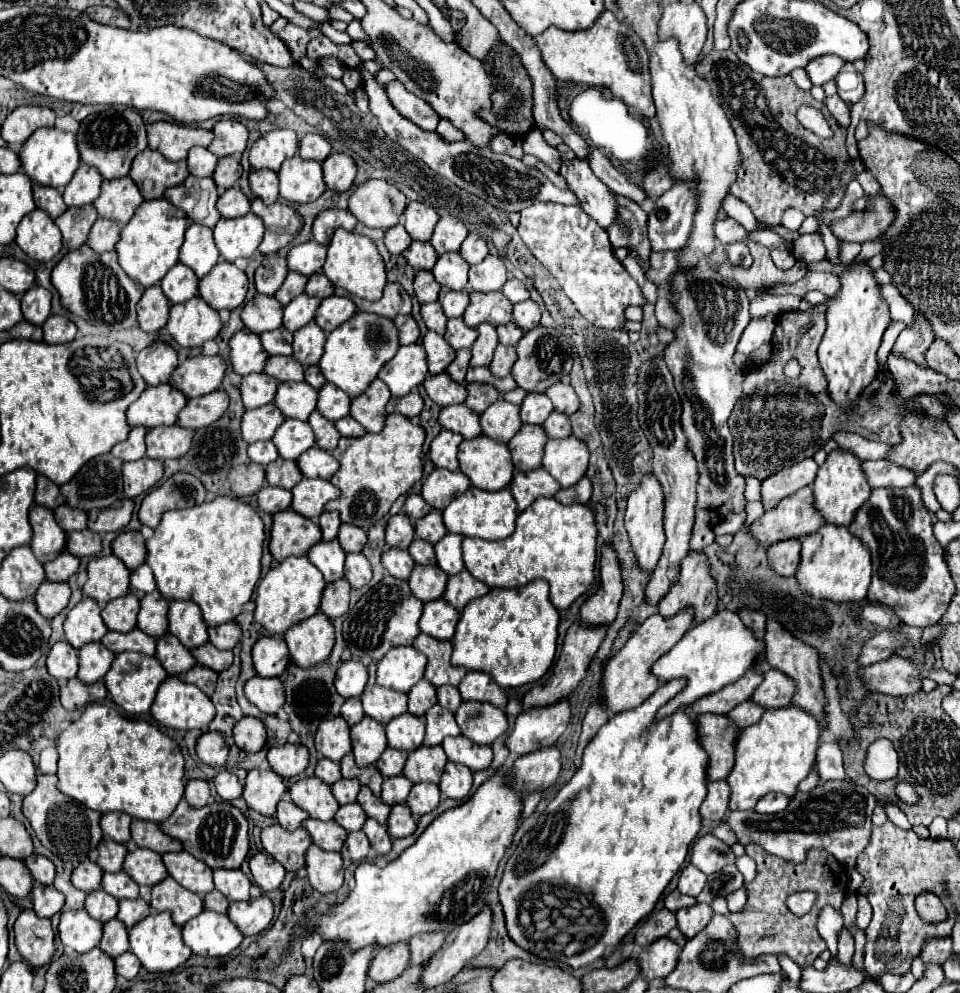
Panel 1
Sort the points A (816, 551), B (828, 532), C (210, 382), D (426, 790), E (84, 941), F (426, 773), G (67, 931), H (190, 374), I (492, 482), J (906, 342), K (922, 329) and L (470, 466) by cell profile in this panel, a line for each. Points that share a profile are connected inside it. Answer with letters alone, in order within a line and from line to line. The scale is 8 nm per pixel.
A B
C H
D
E G
F
I L
J K

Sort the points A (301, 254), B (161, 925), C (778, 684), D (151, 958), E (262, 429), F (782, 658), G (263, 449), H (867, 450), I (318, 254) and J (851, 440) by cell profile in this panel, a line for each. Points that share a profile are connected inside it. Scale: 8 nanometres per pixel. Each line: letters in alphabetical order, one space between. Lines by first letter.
A I
B D
C
E
F
G
H J

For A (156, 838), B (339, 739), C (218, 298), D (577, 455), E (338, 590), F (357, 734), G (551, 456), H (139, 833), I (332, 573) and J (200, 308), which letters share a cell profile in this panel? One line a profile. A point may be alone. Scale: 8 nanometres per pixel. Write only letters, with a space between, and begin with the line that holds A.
A H
B
C
D G
E
F
I
J

